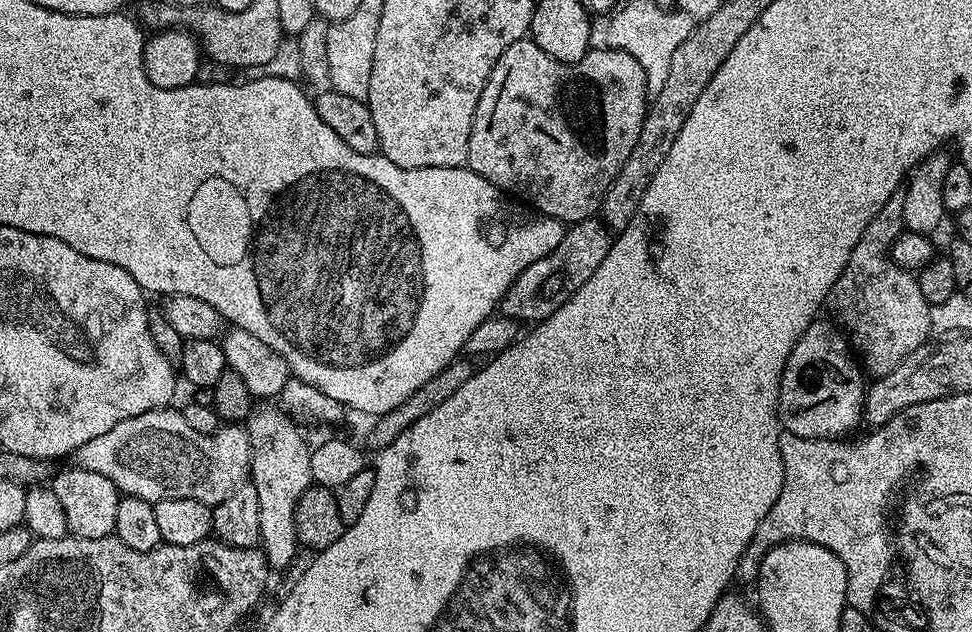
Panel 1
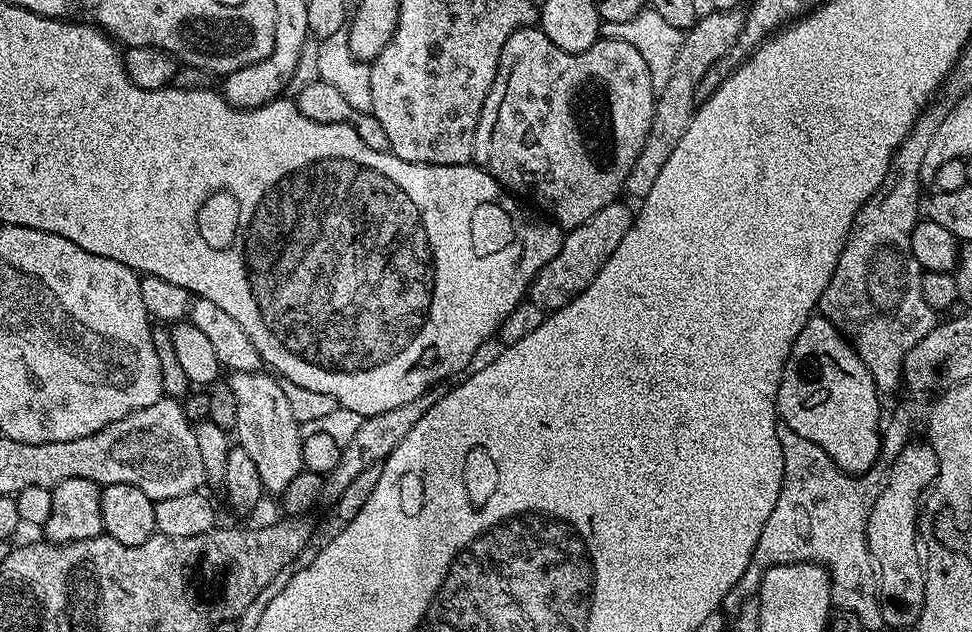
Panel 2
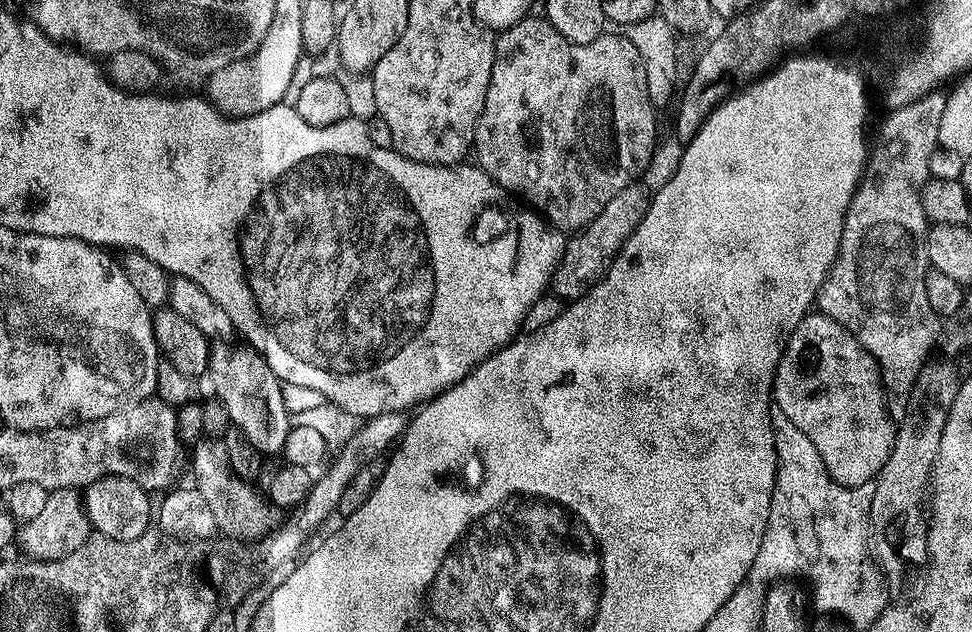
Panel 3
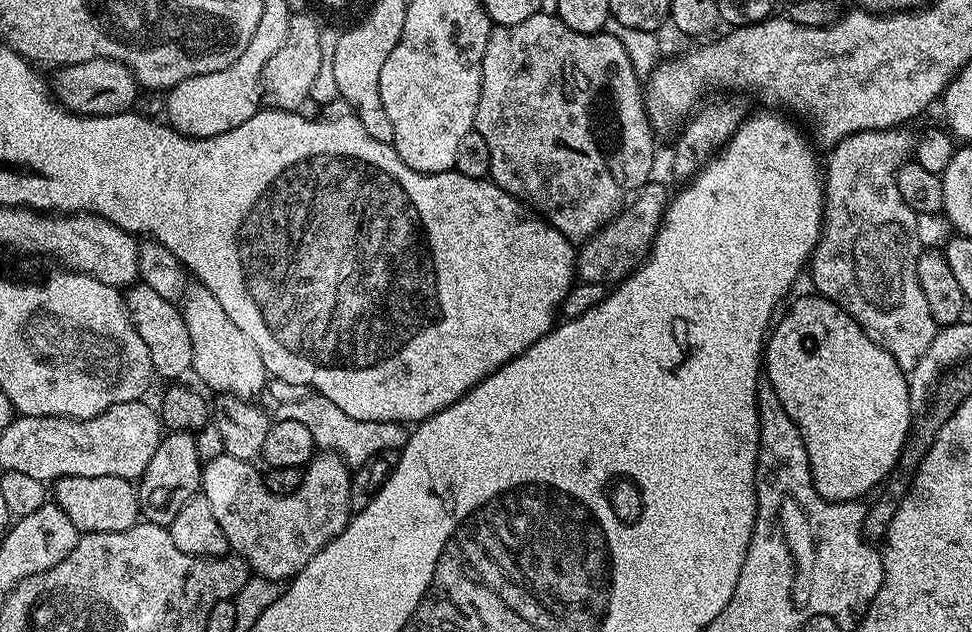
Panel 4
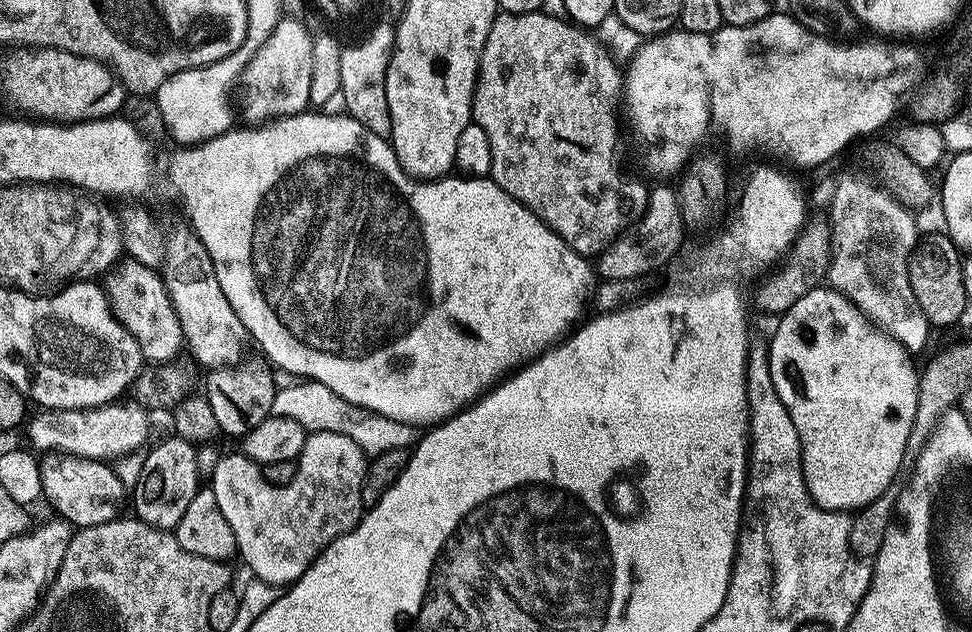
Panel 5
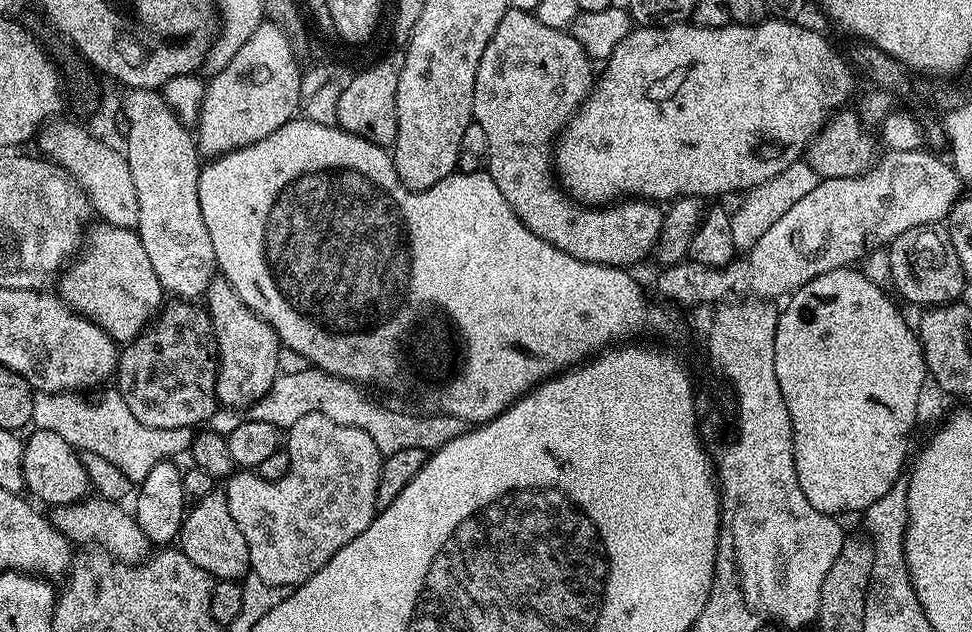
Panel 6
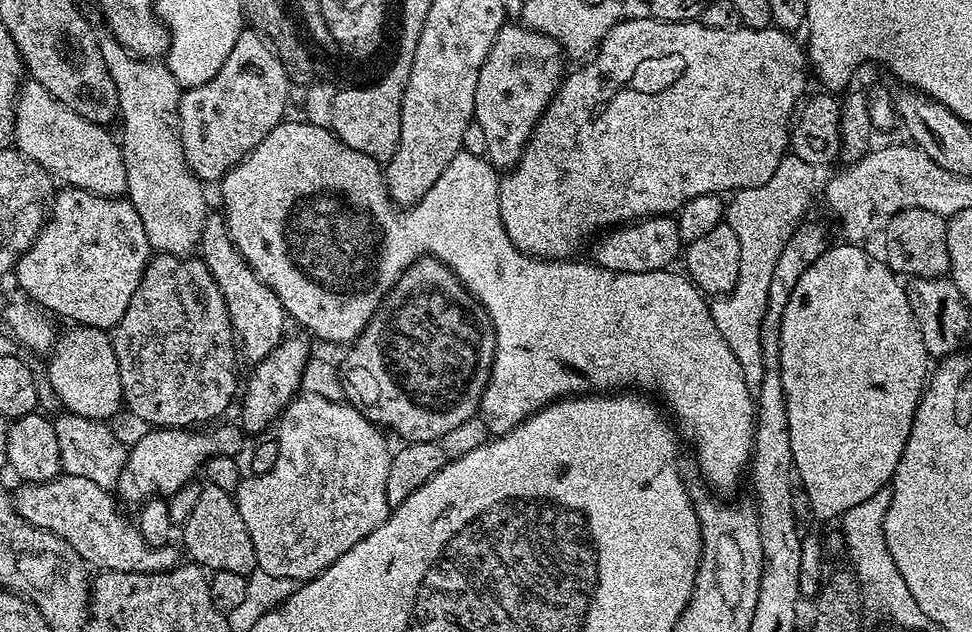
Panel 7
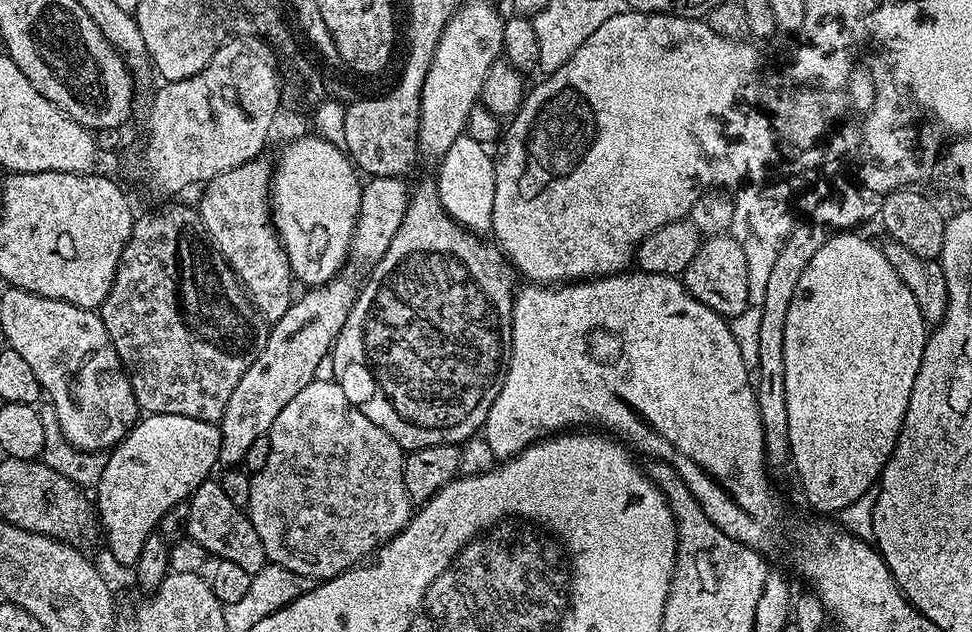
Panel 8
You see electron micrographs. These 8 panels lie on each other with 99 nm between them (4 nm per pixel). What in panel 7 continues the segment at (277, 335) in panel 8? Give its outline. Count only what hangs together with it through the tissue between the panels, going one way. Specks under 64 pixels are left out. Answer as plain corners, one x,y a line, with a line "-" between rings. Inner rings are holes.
285,335
280,344
266,358
259,360
251,369
248,385
243,385
244,401
240,404
238,423
245,433
264,432
275,425
280,419
281,412
290,401
295,400
301,391
303,371
306,370
310,359
308,344
300,336

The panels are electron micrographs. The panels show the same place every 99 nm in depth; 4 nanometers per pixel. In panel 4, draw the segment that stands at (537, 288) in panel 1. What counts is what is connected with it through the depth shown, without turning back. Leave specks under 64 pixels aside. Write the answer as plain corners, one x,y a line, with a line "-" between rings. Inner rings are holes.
649,182
636,191
605,228
595,232
588,241
579,245
576,254
576,274
588,284
615,285
637,268
648,257
660,225
664,223
664,211
668,208
670,191
664,184

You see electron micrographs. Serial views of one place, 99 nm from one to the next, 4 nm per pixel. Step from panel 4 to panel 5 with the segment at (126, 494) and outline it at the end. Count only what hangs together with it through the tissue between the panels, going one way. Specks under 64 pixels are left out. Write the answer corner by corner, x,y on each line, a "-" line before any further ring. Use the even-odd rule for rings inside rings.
49,452
39,461
41,474
41,490
43,499
53,508
59,519
67,520
76,528
98,526
102,522
110,522
121,515
120,507
126,504
126,489
115,474
113,467
103,460
90,460
81,456
71,456
65,452

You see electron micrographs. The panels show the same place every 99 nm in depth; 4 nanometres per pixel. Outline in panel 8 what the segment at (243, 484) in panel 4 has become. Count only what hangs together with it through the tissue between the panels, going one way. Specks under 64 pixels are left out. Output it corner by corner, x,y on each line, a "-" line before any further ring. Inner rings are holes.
314,379
308,383
306,390
298,390
298,394
294,394
294,398
290,398
290,402
282,406
282,414
278,414
278,418
272,420
267,438
270,442
270,458
266,458
266,466
262,466
262,470
258,470
251,477
246,511
254,530
258,530
258,538
262,538
262,546
271,563
286,566
286,570
294,570
294,574
311,576
316,582
331,580
334,576
341,576
349,568
357,567
361,562
367,561
377,549
387,544
389,540
393,540
413,515
414,505
409,500
404,485
405,449
396,444
394,438
386,434
386,430
374,426
374,422
370,422
370,418
362,414
362,410
355,408
335,379
330,381

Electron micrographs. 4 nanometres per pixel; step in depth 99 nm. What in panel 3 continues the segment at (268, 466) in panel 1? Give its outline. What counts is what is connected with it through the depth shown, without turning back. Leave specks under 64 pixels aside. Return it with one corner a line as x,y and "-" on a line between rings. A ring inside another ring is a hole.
251,347
236,348
233,352
213,355
208,361
215,399
226,408
231,423
247,437
262,454
281,453
290,429
289,413
282,400
282,381
270,370
259,352

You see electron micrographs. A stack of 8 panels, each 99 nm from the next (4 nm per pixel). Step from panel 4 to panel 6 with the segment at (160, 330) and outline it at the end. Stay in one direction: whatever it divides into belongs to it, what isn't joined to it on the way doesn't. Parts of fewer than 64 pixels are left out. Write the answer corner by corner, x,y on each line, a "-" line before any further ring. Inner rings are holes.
96,223
87,229
80,251
59,273
58,295
72,311
94,321
117,345
131,344
159,313
166,293
135,230

